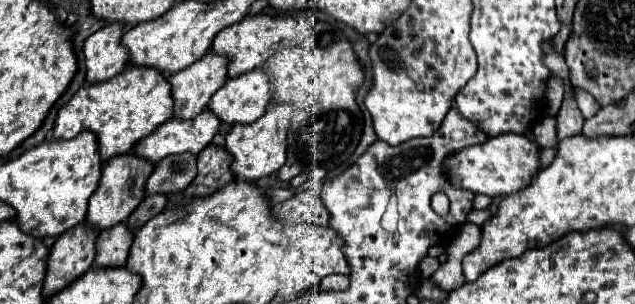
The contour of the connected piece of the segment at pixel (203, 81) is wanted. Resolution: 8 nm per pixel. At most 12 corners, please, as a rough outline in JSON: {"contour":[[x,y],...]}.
{"contour":[[214,52],[172,74],[174,118],[192,120],[224,86]]}

